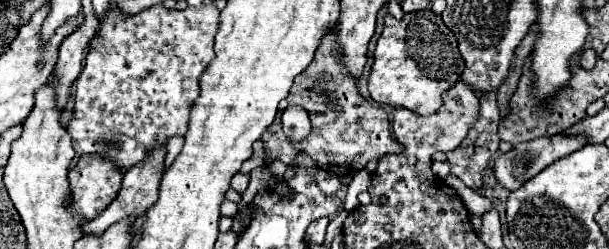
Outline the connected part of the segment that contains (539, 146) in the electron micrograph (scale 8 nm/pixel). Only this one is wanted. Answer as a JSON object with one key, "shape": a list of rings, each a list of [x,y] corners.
{"shape":[[[564,133],[518,143],[512,151],[496,159],[494,173],[506,189],[516,191],[528,179],[546,169],[544,159],[562,159],[582,149],[586,143],[588,143],[586,135],[564,135]]]}

